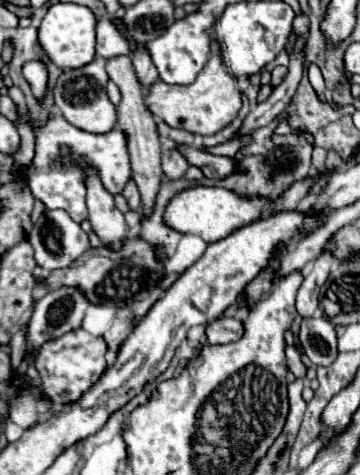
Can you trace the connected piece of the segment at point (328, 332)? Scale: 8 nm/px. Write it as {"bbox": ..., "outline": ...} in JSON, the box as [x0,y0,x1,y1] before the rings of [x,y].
{"bbox":[299,317,337,365],"outline":[[[325,317],[303,319],[299,339],[313,365],[329,365],[337,357],[335,327]]]}

